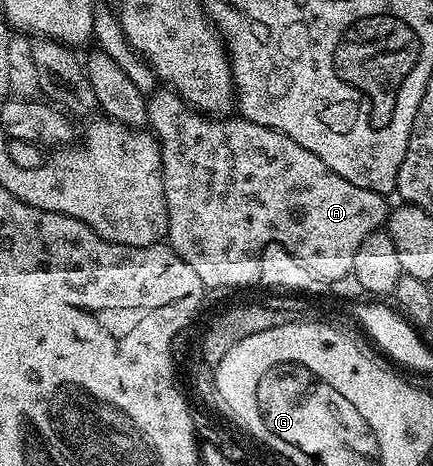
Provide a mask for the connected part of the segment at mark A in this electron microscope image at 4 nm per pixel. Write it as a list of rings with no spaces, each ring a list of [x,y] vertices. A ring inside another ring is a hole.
[[[160,88],[147,99],[148,120],[147,125],[151,133],[156,135],[156,141],[160,143],[160,172],[164,176],[164,195],[166,196],[166,208],[168,209],[168,233],[167,245],[172,247],[173,252],[182,256],[190,268],[194,268],[198,280],[209,290],[236,290],[239,286],[256,286],[259,283],[260,254],[271,242],[276,242],[282,248],[288,250],[304,266],[309,275],[321,278],[324,284],[341,279],[342,276],[352,273],[354,264],[354,252],[366,240],[366,236],[373,234],[387,223],[390,213],[389,199],[385,195],[374,192],[370,188],[358,188],[358,184],[350,184],[350,180],[342,180],[314,152],[306,152],[302,144],[294,144],[290,136],[278,132],[274,128],[266,128],[262,124],[254,124],[250,120],[239,116],[209,116],[193,110],[188,103],[183,102],[179,96],[167,89]]]

